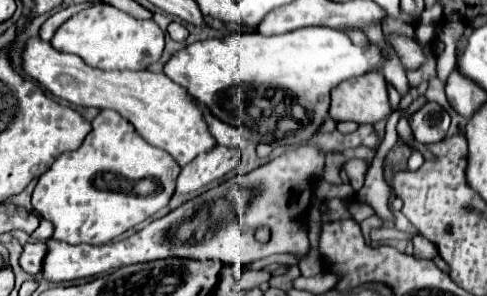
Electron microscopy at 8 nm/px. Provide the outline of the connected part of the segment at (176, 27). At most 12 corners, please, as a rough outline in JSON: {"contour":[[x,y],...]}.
{"contour":[[176,21],[169,24],[167,32],[177,42],[186,40],[187,28]]}

